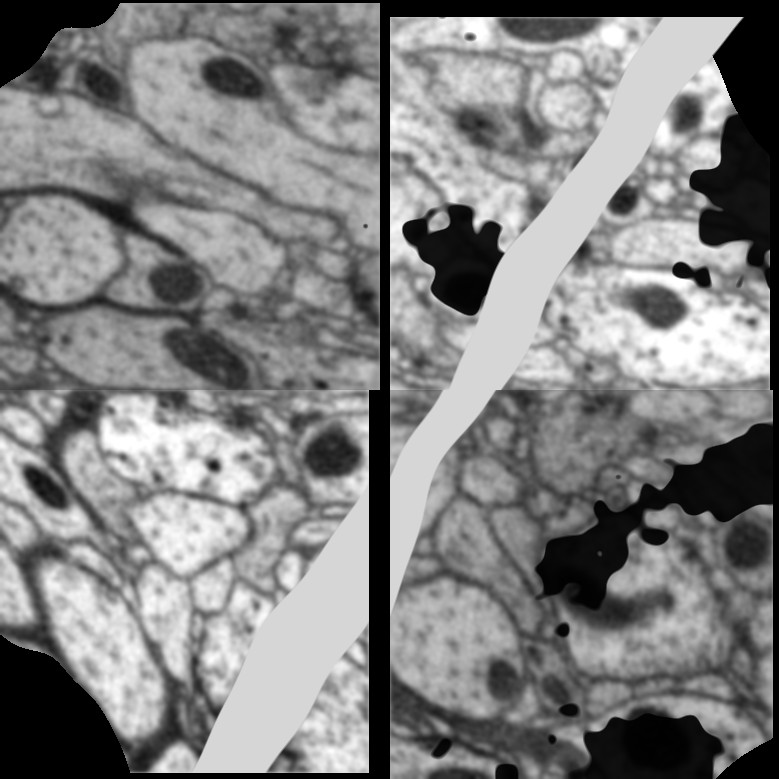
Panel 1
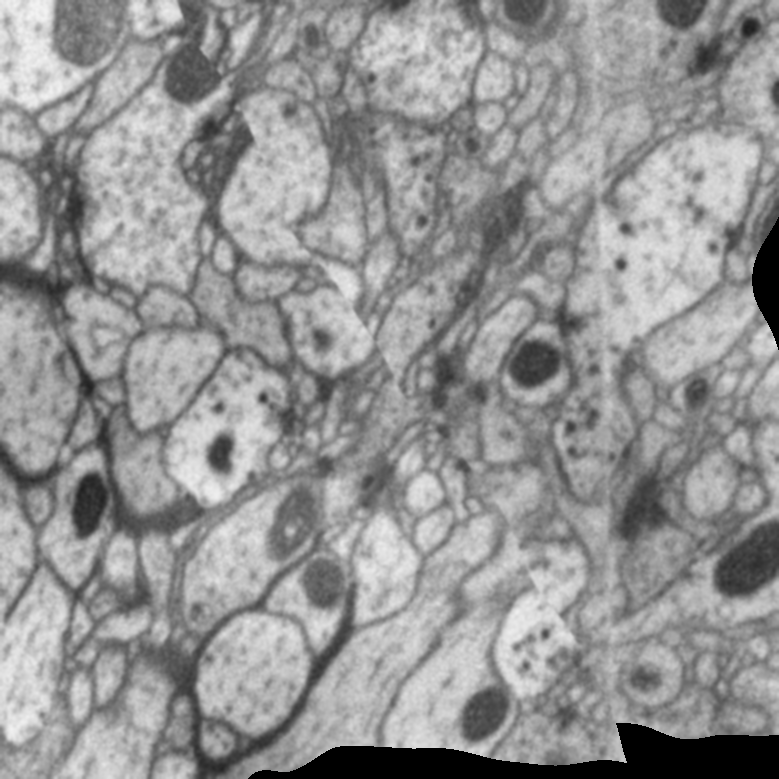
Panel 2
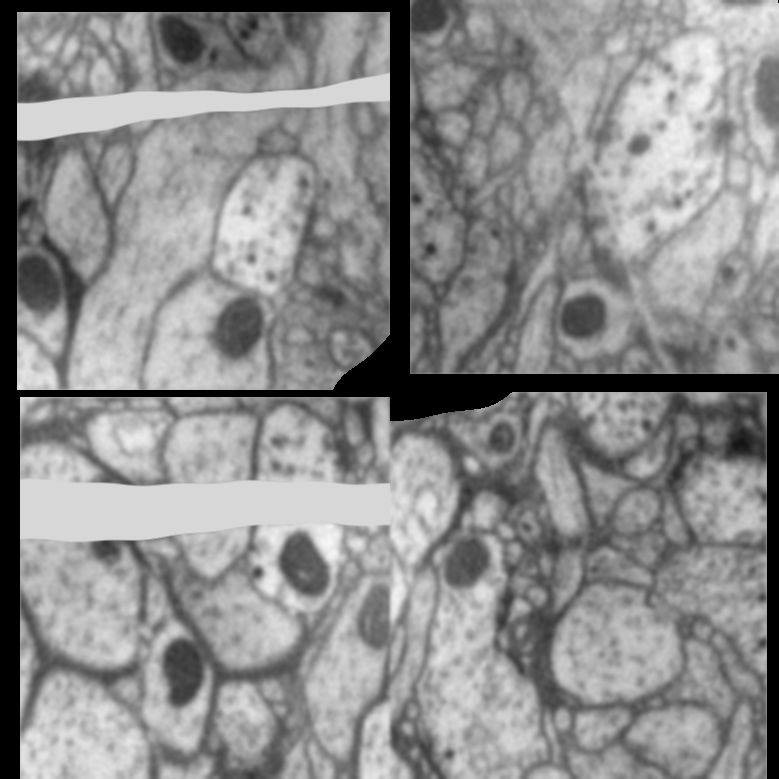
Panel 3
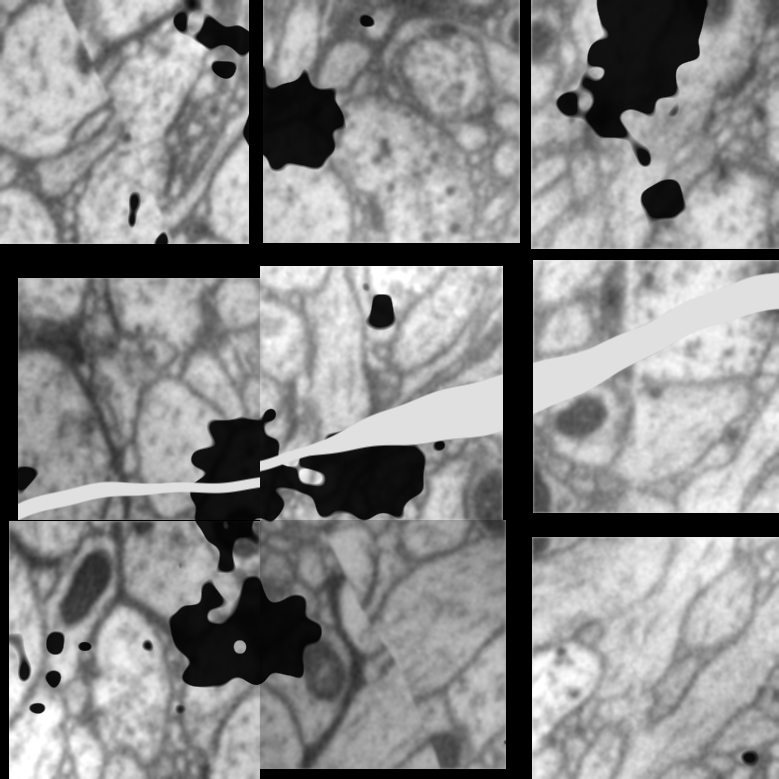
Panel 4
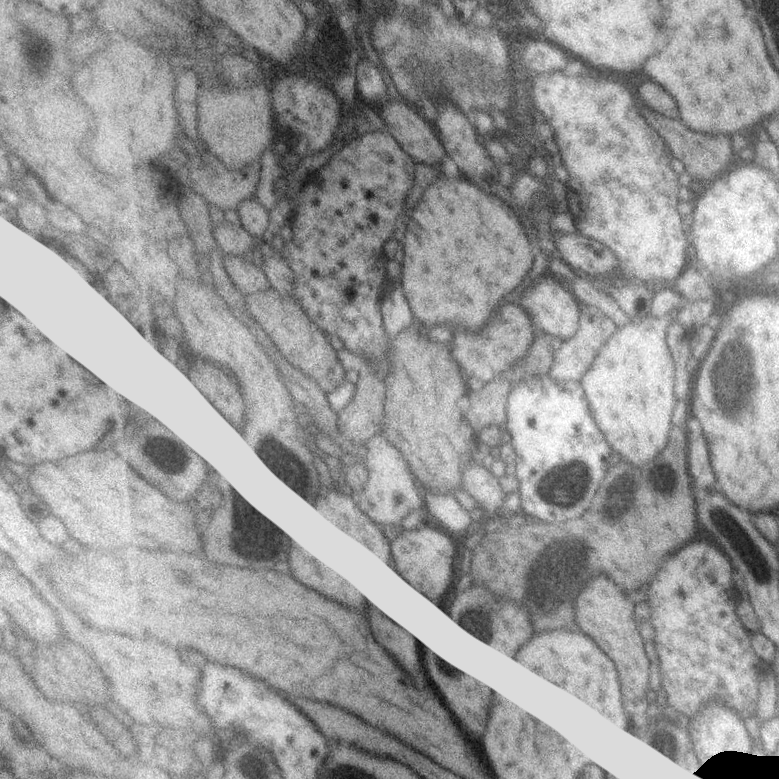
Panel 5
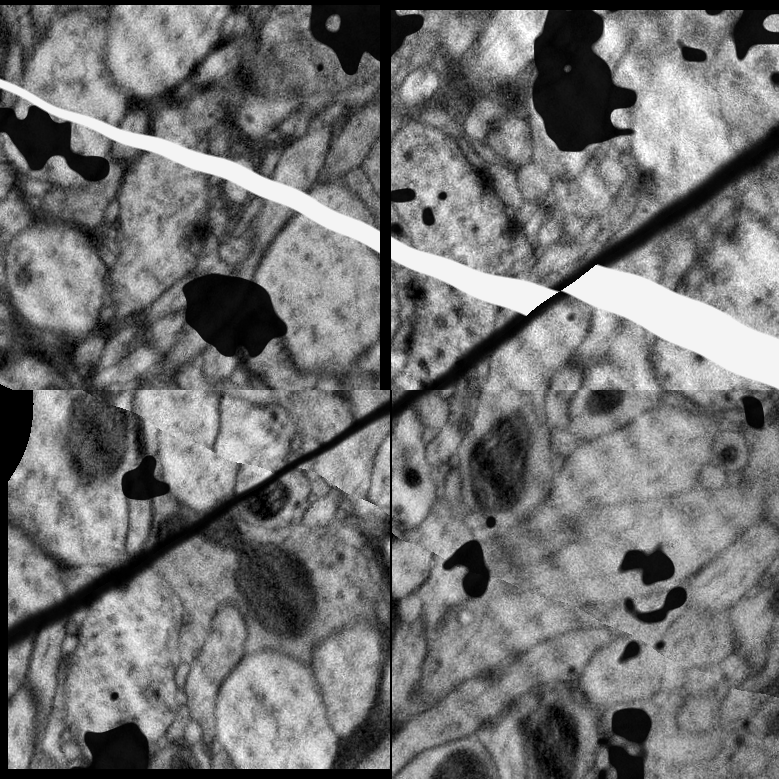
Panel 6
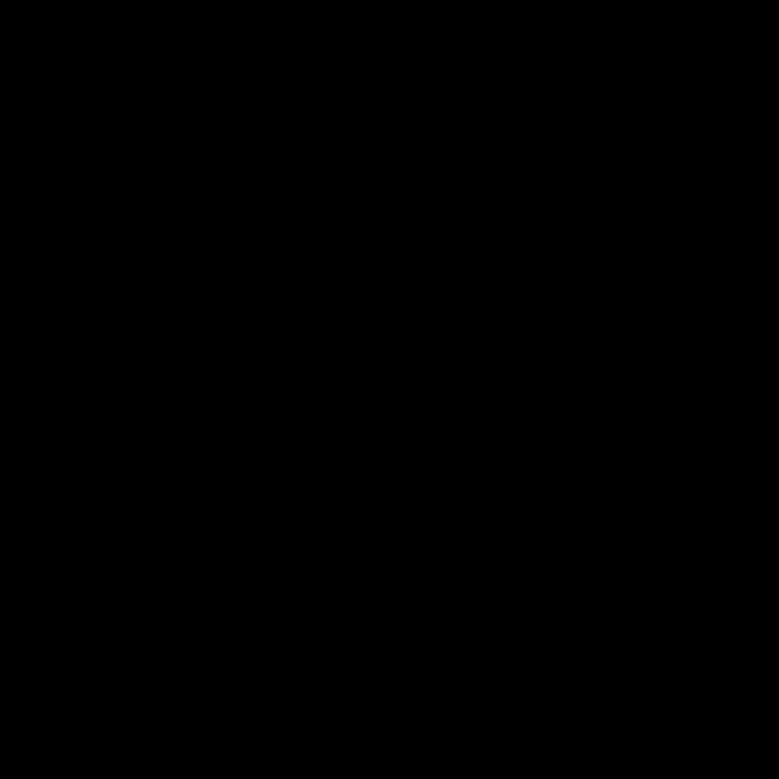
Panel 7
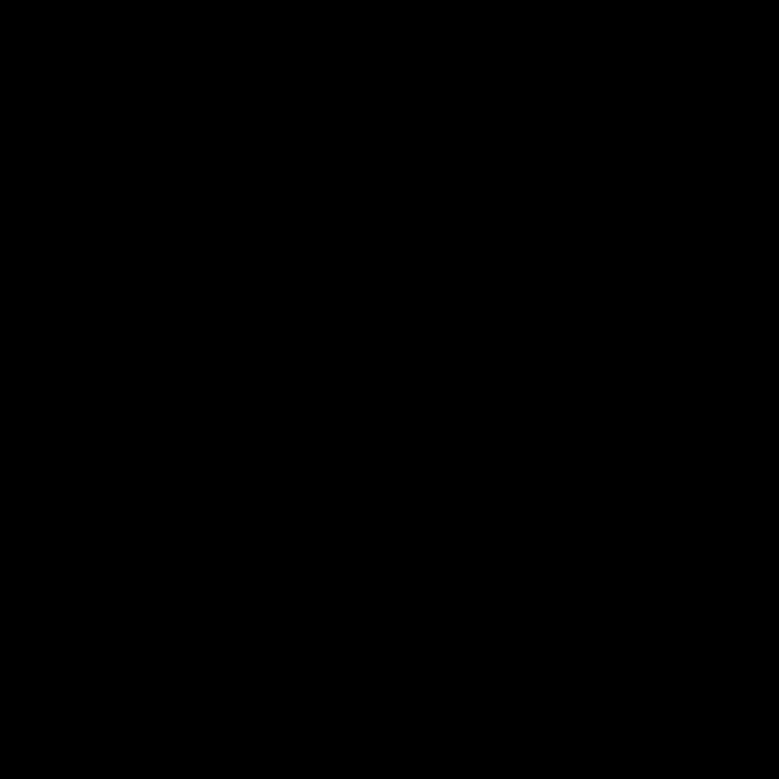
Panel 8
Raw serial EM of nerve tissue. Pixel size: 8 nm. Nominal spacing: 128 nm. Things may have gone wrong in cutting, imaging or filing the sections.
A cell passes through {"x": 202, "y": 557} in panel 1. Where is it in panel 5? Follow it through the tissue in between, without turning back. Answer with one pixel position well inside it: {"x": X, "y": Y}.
{"x": 630, "y": 393}

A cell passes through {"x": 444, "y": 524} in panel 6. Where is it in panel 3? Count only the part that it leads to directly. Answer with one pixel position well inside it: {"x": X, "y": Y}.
{"x": 536, "y": 348}

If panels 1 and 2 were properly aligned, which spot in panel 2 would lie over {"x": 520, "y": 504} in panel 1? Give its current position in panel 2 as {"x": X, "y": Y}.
{"x": 400, "y": 195}

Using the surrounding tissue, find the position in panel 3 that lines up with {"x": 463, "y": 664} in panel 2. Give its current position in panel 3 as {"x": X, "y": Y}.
{"x": 204, "y": 281}

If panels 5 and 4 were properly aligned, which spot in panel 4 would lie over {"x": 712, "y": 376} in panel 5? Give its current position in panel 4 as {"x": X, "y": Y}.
{"x": 88, "y": 440}

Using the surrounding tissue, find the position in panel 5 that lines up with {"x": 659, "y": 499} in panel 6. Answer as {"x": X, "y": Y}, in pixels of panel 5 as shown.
{"x": 114, "y": 551}

